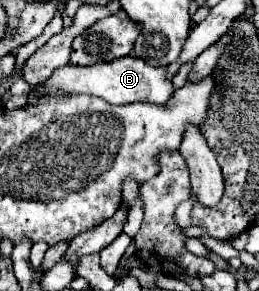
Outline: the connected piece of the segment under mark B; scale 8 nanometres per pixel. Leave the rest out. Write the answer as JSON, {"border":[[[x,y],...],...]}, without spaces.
{"border":[[[127,55],[121,59],[109,61],[109,63],[95,63],[89,67],[67,63],[65,67],[59,67],[59,71],[53,71],[53,75],[43,83],[43,87],[37,87],[37,91],[31,89],[27,101],[39,103],[39,99],[43,99],[47,95],[55,95],[57,91],[87,93],[87,95],[99,97],[111,105],[129,105],[129,103],[165,105],[167,99],[171,99],[171,95],[173,95],[173,83],[165,77],[165,67],[151,67],[143,59]]]}

